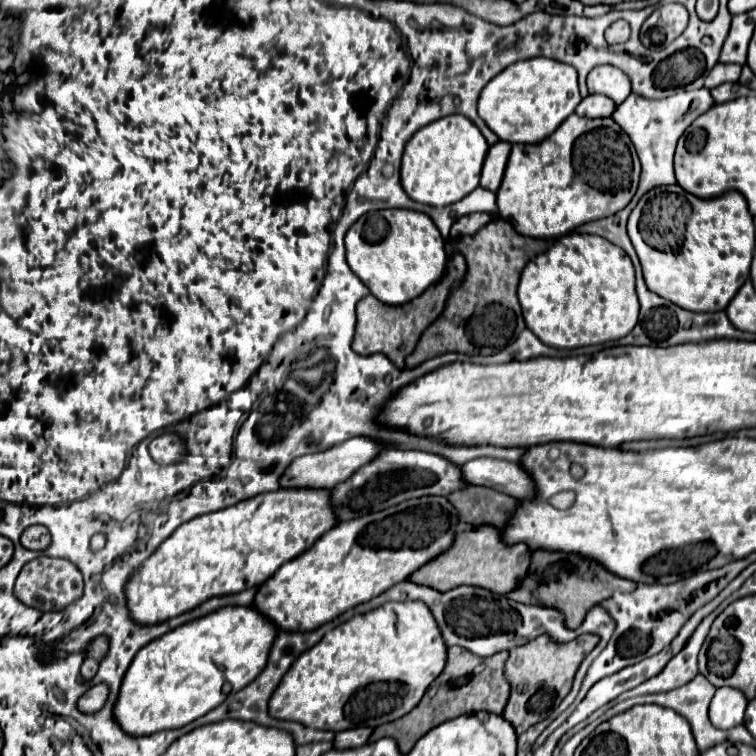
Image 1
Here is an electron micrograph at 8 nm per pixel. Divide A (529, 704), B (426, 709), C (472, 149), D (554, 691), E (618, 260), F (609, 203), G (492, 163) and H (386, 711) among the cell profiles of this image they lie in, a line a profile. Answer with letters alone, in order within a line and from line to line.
A D
B
C
E
F
G
H

